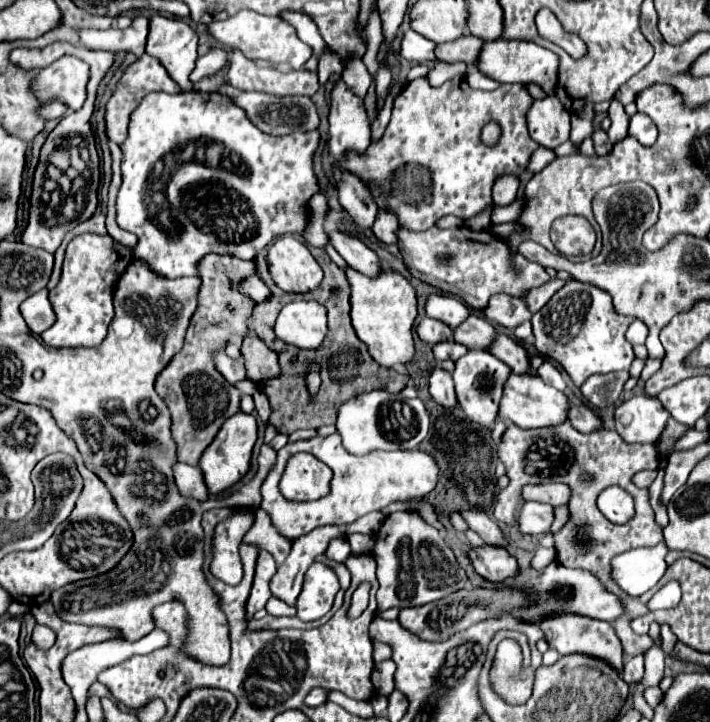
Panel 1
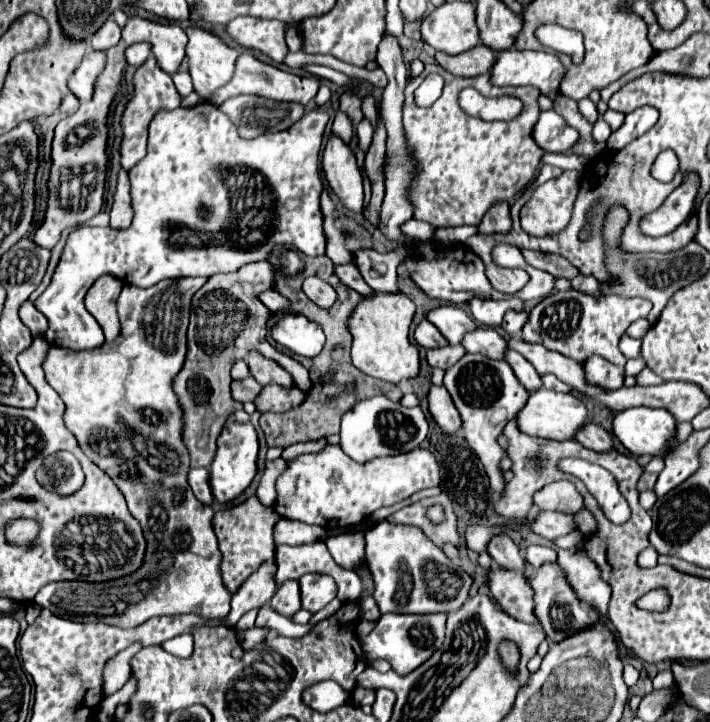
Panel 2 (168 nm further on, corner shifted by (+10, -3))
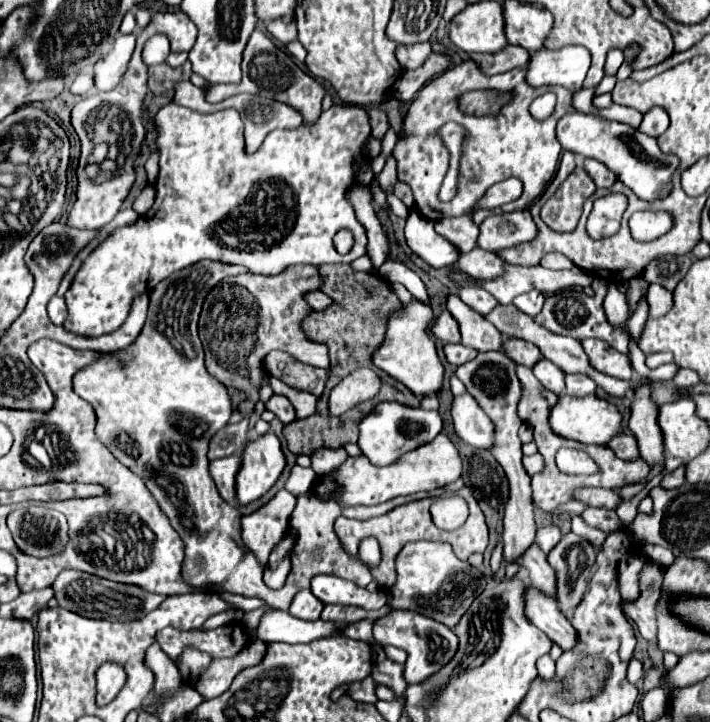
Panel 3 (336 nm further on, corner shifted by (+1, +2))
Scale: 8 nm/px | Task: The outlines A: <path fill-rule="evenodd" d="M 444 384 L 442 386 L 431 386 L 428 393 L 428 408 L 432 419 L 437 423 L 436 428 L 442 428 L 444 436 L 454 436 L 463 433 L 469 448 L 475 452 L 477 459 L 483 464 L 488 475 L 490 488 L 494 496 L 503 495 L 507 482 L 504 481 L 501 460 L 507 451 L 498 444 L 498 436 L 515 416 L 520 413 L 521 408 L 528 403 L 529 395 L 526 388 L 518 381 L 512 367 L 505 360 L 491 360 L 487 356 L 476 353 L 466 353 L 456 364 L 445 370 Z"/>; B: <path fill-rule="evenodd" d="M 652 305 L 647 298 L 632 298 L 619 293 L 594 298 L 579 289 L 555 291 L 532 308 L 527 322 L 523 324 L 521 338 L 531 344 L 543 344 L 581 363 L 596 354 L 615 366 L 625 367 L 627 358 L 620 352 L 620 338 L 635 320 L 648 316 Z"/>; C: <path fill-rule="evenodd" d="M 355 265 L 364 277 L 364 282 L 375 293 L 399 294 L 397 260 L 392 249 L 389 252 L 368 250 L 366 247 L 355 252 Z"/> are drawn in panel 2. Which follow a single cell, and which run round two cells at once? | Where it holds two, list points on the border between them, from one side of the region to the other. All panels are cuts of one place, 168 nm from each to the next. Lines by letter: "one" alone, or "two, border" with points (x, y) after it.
A: two, border (442, 385), (448, 392), (459, 414), (461, 420), (460, 431)
B: one
C: one

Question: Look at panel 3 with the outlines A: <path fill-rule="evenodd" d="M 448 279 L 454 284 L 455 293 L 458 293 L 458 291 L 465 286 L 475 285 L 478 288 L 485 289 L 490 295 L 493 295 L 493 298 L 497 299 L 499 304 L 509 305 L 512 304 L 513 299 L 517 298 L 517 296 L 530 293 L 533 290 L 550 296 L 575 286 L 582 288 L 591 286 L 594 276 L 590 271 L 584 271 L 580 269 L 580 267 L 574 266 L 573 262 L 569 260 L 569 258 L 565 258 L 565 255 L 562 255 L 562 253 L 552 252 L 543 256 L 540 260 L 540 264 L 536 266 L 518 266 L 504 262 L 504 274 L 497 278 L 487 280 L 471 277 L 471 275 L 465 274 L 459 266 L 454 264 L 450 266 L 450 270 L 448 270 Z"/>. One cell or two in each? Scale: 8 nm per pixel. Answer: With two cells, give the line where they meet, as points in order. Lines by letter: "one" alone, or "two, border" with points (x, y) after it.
A: two, border (539, 264), (549, 269), (573, 267)

